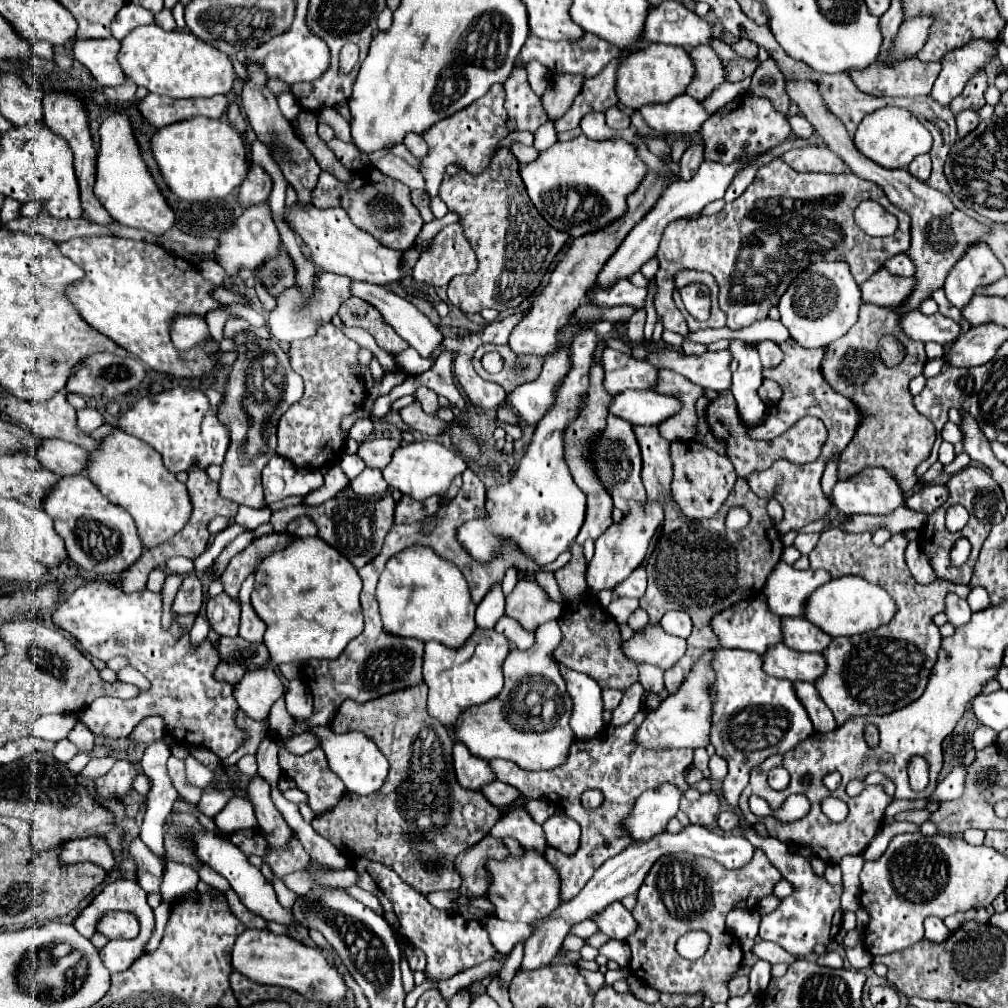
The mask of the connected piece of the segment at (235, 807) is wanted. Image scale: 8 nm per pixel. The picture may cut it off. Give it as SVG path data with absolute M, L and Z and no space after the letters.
M244 795L244 797L234 797L218 815L212 817L216 827L232 833L236 829L256 829L256 815L254 815L254 807L252 801Z

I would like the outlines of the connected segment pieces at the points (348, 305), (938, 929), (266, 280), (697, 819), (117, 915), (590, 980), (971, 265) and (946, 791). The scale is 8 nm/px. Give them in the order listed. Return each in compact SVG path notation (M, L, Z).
M350 297L348 301L344 301L338 317L344 327L366 329L376 339L378 347L382 347L390 355L398 355L408 349L408 343L394 333L394 329L382 319L380 311L358 297Z
M928 917L924 921L924 927L926 927L926 939L930 939L930 941L944 941L950 935L948 927L938 917Z
M282 251L276 259L270 259L268 263L264 263L258 269L258 277L260 281L270 289L270 293L276 297L282 289L292 287L294 281L294 267L292 267L292 259L288 257L286 251Z
M708 791L704 795L700 795L698 801L690 803L682 797L680 801L680 809L690 817L690 823L698 823L698 825L712 825L716 815L720 813L720 797L714 791Z
M106 911L98 923L96 931L112 939L136 939L140 933L140 921L130 911Z
M580 971L586 977L586 983L590 985L592 991L598 991L600 987L604 987L604 975L602 973L590 973L590 971Z
M974 243L954 265L944 283L948 301L962 309L974 297L978 287L992 285L1004 277L1004 267L986 243Z
M956 767L942 779L936 787L936 791L928 797L930 801L948 801L948 799L958 799L964 791L964 777L966 777L966 767Z

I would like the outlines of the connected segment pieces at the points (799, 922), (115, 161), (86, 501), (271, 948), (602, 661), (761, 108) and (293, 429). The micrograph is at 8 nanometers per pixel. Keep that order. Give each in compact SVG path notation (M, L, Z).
M744 829L744 837L754 845L760 847L768 859L772 861L772 865L782 871L782 877L788 879L794 887L794 893L786 899L780 901L780 905L762 917L760 921L760 937L764 941L772 941L776 945L780 945L782 949L786 949L788 953L796 955L796 957L804 957L810 955L814 951L816 945L828 945L836 933L842 927L842 907L840 907L840 895L844 891L842 885L830 885L822 875L818 875L810 861L804 859L802 855L790 851L782 841L768 837L762 839L756 835L754 829Z
M112 115L100 125L100 153L94 195L114 221L126 227L138 227L152 235L164 235L174 225L174 213L150 177L140 153L132 127L124 115Z
M84 475L60 477L42 501L42 509L54 519L54 529L66 543L68 557L82 569L94 573L122 573L142 553L132 517L110 503Z
M246 929L236 939L232 951L232 965L236 971L256 983L294 989L302 997L314 1003L322 1003L326 1007L340 1007L346 1001L348 987L344 975L334 965L330 965L326 957L322 957L320 949L308 947L288 935L274 935L266 929Z
M574 543L570 547L572 559L558 569L554 575L558 575L558 588L566 601L566 615L562 615L562 641L558 643L554 655L558 661L566 663L566 667L576 669L580 673L586 673L592 677L602 689L620 689L626 691L632 683L638 681L638 669L634 663L628 663L626 657L620 651L620 625L606 613L604 607L590 601L588 587L586 587L586 561L582 555L582 547Z
M748 93L736 97L732 103L720 107L704 125L704 155L710 161L730 163L730 159L738 159L738 155L750 155L750 151L768 151L790 137L790 127L786 117L772 109L768 99L752 97Z
M332 323L322 325L318 333L304 341L290 343L290 365L304 379L304 395L280 417L276 453L300 469L326 469L340 461L348 431L340 427L344 417L360 411L368 397L360 377L360 345L344 335Z

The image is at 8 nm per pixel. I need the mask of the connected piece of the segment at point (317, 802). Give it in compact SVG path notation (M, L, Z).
M278 741L280 751L280 767L282 771L296 781L296 785L308 793L312 809L330 809L336 805L340 795L344 795L342 781L330 773L326 755L322 751L310 751L306 755L290 755L282 749L282 741Z

